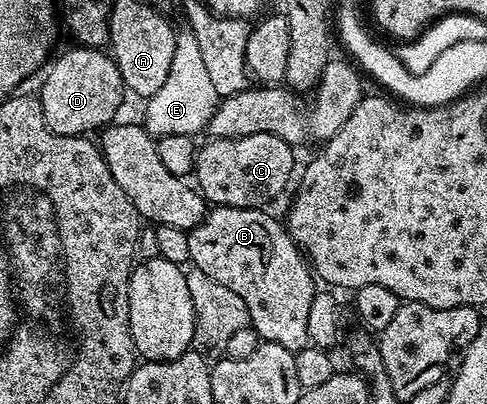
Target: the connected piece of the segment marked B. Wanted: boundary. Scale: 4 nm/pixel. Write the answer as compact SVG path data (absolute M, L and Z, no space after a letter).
M211 206L200 225L188 233L188 253L193 266L208 273L208 277L220 281L220 285L228 285L232 293L240 293L240 297L244 297L250 326L258 334L259 340L284 345L284 349L296 352L312 343L308 333L308 313L311 312L316 294L316 276L289 230L279 220L278 224L268 212L256 207Z

